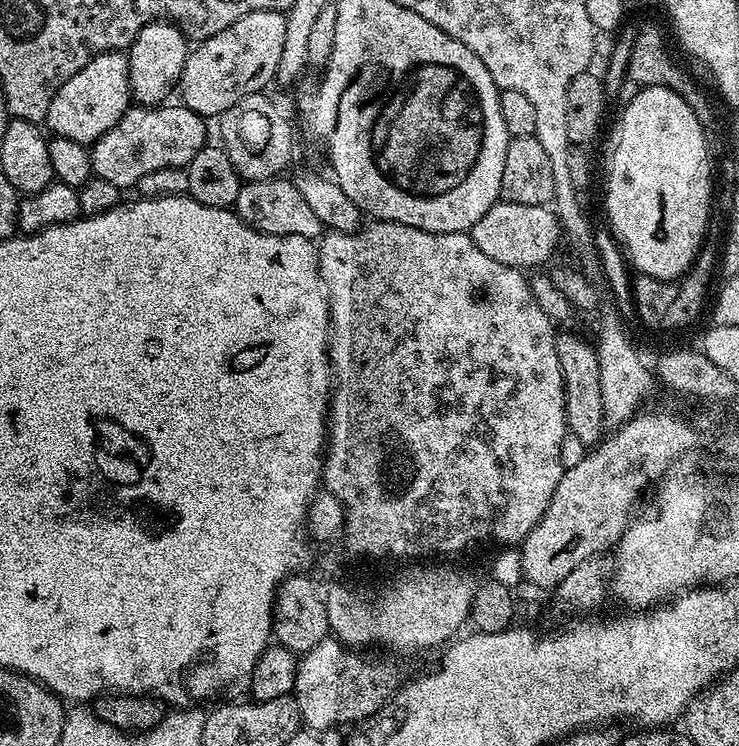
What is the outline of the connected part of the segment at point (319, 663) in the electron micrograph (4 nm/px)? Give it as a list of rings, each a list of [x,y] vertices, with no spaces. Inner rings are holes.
[[[329,638],[299,657],[294,695],[301,707],[303,723],[309,729],[336,730],[339,724],[352,726],[368,720],[401,687],[400,672],[390,661],[375,660],[360,652],[363,651],[353,650],[336,638]]]

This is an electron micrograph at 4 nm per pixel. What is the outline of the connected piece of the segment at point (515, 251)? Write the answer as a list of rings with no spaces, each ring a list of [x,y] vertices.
[[[497,202],[470,230],[472,240],[482,250],[494,258],[494,262],[502,262],[507,268],[529,270],[544,264],[556,252],[556,247],[562,242],[560,217],[548,206],[522,206]]]

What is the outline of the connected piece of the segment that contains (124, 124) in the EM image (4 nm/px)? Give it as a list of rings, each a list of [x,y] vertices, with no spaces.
[[[165,102],[159,106],[129,106],[126,114],[118,118],[118,122],[102,138],[98,138],[96,143],[91,145],[92,170],[95,176],[102,178],[106,182],[114,182],[122,190],[131,189],[138,182],[138,178],[143,178],[145,174],[150,174],[150,170],[162,170],[163,168],[187,168],[188,163],[206,146],[204,140],[208,136],[208,128],[205,117],[199,116],[194,110],[185,108],[183,103]]]

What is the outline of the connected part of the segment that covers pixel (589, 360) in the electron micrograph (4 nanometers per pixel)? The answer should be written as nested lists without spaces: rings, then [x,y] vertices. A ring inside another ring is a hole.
[[[576,332],[556,333],[556,349],[558,362],[562,366],[564,393],[566,394],[566,422],[569,433],[577,436],[587,446],[599,445],[606,432],[604,410],[602,404],[602,370],[598,362],[598,354],[591,343],[587,344]]]

